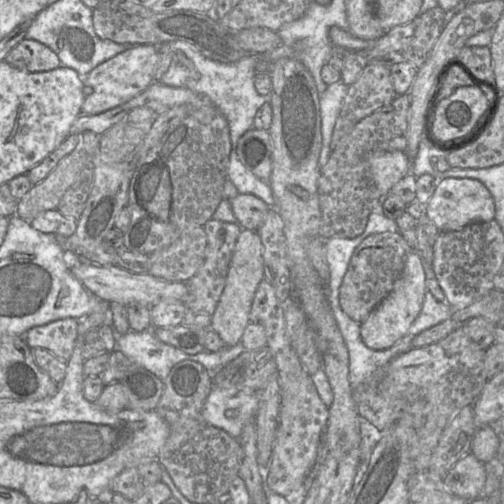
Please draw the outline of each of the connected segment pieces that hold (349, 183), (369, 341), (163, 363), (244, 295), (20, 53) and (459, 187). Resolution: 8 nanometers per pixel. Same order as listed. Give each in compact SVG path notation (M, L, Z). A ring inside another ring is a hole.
M408 93L397 95L394 100L361 119L332 150L328 162L320 168L318 179L319 203L322 224L319 236L329 238L356 238L367 225L369 215L381 195L365 160L370 151L405 151L407 147L408 111L410 97Z
M412 251L402 273L395 281L392 291L361 323L360 335L363 343L368 348L379 351L392 347L407 334L410 326L419 315L426 291L423 259L418 252Z
M153 329L135 332L129 330L120 335L114 330L115 349L121 351L132 363L138 364L164 381L177 363L193 361L193 355L186 354L174 346L161 342Z
M242 229L231 257L225 288L211 316L211 329L220 336L225 347L241 342L244 330L250 323L249 315L256 290L263 279L264 259L261 238L257 231Z
M24 39L17 44L4 61L28 72L46 72L61 66L60 59L50 48L31 39Z
M445 178L438 181L433 196L426 204L426 215L440 232L450 232L460 230L472 223L491 221L495 217L495 204L490 191L479 180L470 178Z

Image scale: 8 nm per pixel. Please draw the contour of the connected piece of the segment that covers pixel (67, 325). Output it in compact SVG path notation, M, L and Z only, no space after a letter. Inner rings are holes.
M64 318L29 329L23 339L29 348L46 349L60 360L68 362L78 337L77 328L78 320Z

